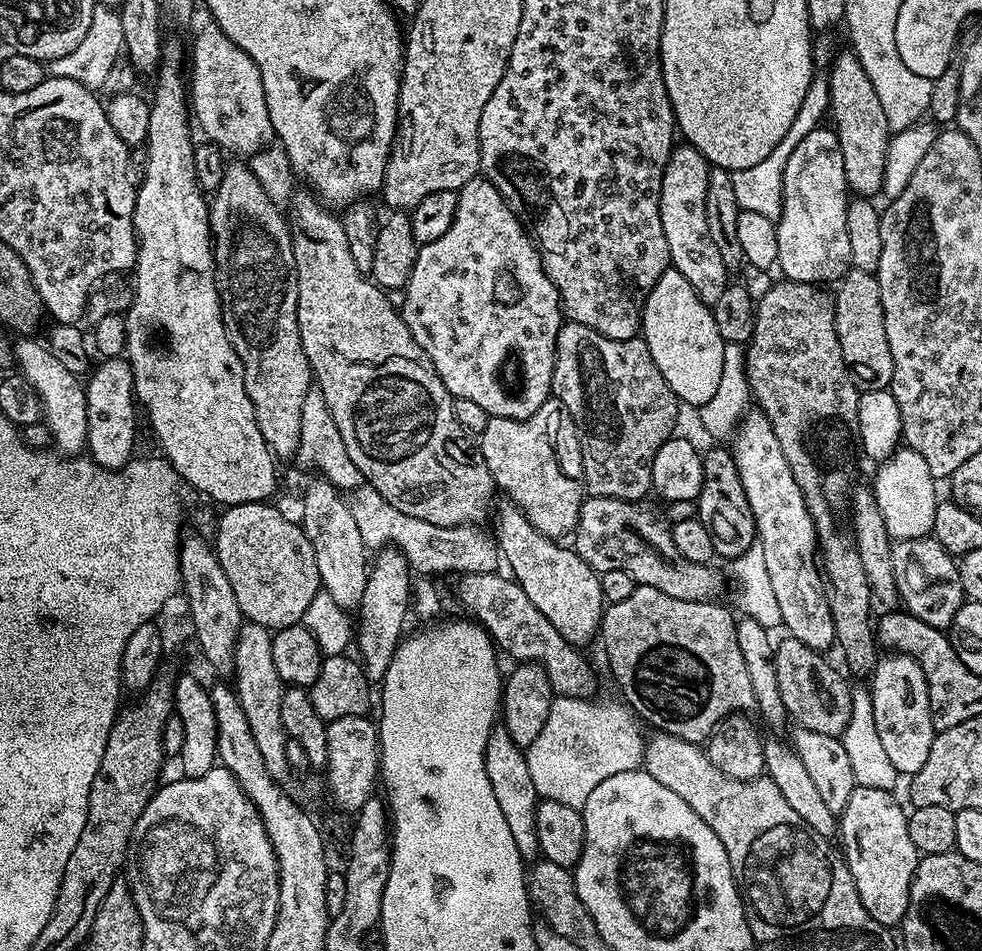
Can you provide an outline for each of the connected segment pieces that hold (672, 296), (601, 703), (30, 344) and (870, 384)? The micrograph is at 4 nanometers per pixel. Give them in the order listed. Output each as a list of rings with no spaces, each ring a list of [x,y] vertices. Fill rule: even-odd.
[[[668,267],[646,298],[642,339],[650,350],[650,358],[654,358],[654,366],[662,370],[662,378],[666,378],[677,400],[693,406],[710,402],[722,379],[725,342],[722,334],[718,334],[718,326],[714,326],[711,307],[703,304],[694,286],[676,268]]]
[[[556,696],[550,706],[550,718],[546,718],[546,726],[542,726],[542,734],[538,734],[538,738],[534,738],[534,742],[526,750],[528,757],[528,765],[530,766],[530,778],[534,782],[534,790],[540,800],[553,800],[554,802],[562,802],[562,806],[570,806],[571,808],[583,809],[586,798],[590,798],[594,786],[606,782],[606,778],[612,777],[613,774],[626,774],[627,772],[635,772],[644,763],[644,746],[646,743],[645,733],[640,733],[642,729],[641,721],[635,712],[623,702],[615,704],[612,700],[588,700],[584,696]]]
[[[20,336],[15,341],[15,367],[34,386],[44,411],[43,423],[48,425],[52,435],[52,444],[57,453],[68,458],[76,458],[85,451],[88,443],[87,394],[85,381],[75,376],[49,350],[47,343],[36,341],[31,336]]]
[[[851,267],[838,282],[836,297],[836,329],[842,346],[842,358],[852,372],[861,392],[888,388],[894,374],[894,358],[890,358],[890,342],[886,342],[886,322],[882,310],[882,294],[875,275]]]

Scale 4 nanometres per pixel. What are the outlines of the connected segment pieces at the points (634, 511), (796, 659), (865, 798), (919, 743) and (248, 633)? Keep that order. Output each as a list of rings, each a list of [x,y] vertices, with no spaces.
[[[589,495],[580,508],[580,517],[574,529],[576,553],[598,574],[622,570],[623,573],[630,574],[637,585],[654,586],[654,590],[662,590],[662,594],[670,594],[670,598],[682,598],[686,602],[719,601],[724,592],[723,578],[715,572],[712,564],[699,564],[685,558],[678,551],[678,546],[674,546],[672,525],[668,523],[663,511],[648,503],[647,499],[615,500],[609,496]]]
[[[791,638],[775,645],[774,674],[778,674],[778,690],[789,717],[801,728],[818,730],[818,734],[843,737],[846,722],[850,722],[852,691],[850,684],[821,653]]]
[[[857,787],[850,794],[850,802],[846,802],[846,810],[838,816],[838,844],[842,849],[844,861],[848,863],[850,874],[854,878],[854,886],[858,890],[858,898],[862,906],[874,918],[874,922],[882,922],[887,928],[895,929],[903,925],[904,915],[910,902],[910,886],[916,873],[916,864],[921,853],[917,852],[908,829],[908,812],[900,809],[893,793],[886,788]]]
[[[888,654],[888,657],[877,659],[876,669],[870,678],[872,705],[874,706],[874,730],[878,730],[878,739],[886,750],[890,763],[894,765],[897,774],[904,778],[911,778],[926,762],[930,755],[932,739],[936,736],[936,728],[932,725],[932,711],[930,710],[930,694],[926,686],[926,678],[922,674],[922,666],[909,656]]]
[[[245,623],[240,629],[240,637],[236,643],[236,658],[234,661],[234,691],[240,700],[242,714],[246,714],[246,722],[250,722],[250,734],[254,734],[254,742],[258,742],[258,750],[262,753],[262,758],[266,762],[266,770],[278,781],[285,779],[284,775],[290,772],[286,754],[284,753],[284,727],[282,726],[282,714],[280,713],[280,703],[284,688],[282,681],[278,678],[278,670],[274,670],[274,653],[271,652],[272,632],[267,628],[257,624]]]

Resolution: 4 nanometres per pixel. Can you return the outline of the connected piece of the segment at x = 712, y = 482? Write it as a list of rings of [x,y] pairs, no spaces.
[[[724,446],[712,447],[716,448],[703,453],[704,485],[698,497],[698,518],[704,523],[706,530],[710,530],[710,538],[714,538],[717,557],[725,556],[725,561],[731,562],[737,556],[746,554],[746,550],[750,550],[757,543],[756,519],[754,510],[750,510],[746,490],[742,490],[738,466],[734,462],[731,451]]]

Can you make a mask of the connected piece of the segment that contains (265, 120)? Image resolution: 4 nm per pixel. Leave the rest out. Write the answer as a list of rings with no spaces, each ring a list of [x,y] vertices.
[[[208,22],[208,25],[197,34],[196,41],[193,42],[192,48],[190,44],[190,112],[194,117],[198,128],[198,123],[200,123],[201,130],[208,135],[205,137],[225,153],[229,154],[229,152],[233,152],[233,154],[236,155],[233,157],[236,158],[249,158],[255,155],[256,152],[271,147],[276,140],[276,131],[270,122],[270,110],[266,110],[266,94],[264,93],[264,87],[262,86],[262,74],[258,70],[254,58],[250,58],[250,54],[246,54],[246,50],[242,50],[234,42],[230,42],[230,38],[226,38],[224,31],[222,31],[215,22]]]

